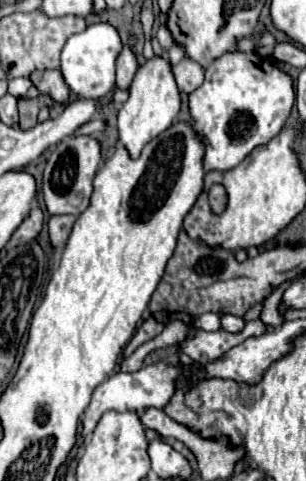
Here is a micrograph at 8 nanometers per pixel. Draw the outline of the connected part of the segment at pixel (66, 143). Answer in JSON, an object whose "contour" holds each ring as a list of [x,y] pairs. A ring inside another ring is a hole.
{"contour":[[[67,137],[55,145],[47,155],[47,165],[43,171],[43,197],[49,215],[75,215],[79,217],[91,203],[93,177],[101,161],[101,147],[93,137]]]}

